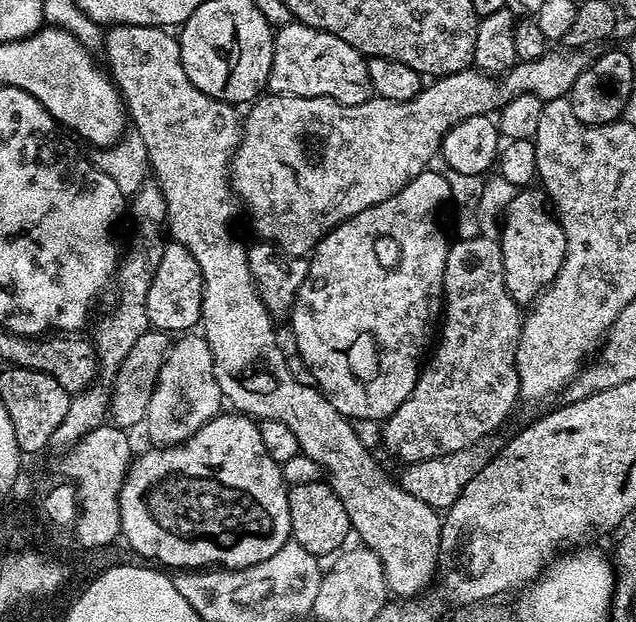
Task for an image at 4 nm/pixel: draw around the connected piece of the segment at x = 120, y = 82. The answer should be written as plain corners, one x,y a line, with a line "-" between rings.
113,24
103,33
102,49
108,58
112,83
120,89
124,98
124,107
130,117
135,132
146,142
146,154
151,175
160,185
166,198
168,222
166,232
175,243
186,246
202,270
202,314
200,324
205,342
210,346
214,358
214,378
220,387
220,395
233,404
237,413
251,416
253,420
273,420
282,422
298,438
298,446
303,455
311,458
326,477
326,483
332,487
334,494
346,506
346,514
352,523
352,532
360,535
363,547
371,548
382,562
384,577
388,583
389,593
396,598
415,598
429,587
432,575
436,572
436,559
442,555
440,547
441,513
418,502
414,494
406,494
395,479
392,480
380,469
373,453
354,434
352,421
343,416
319,388
312,384
303,384
290,374
288,356
280,349
280,340
276,337
274,317
263,304
255,280
247,264
248,249
245,242
232,233
232,223
236,220
238,200
232,190
230,165
232,153
242,139
242,116
233,105
210,98
186,78
182,70
180,42
171,36
168,28
151,28
150,25

